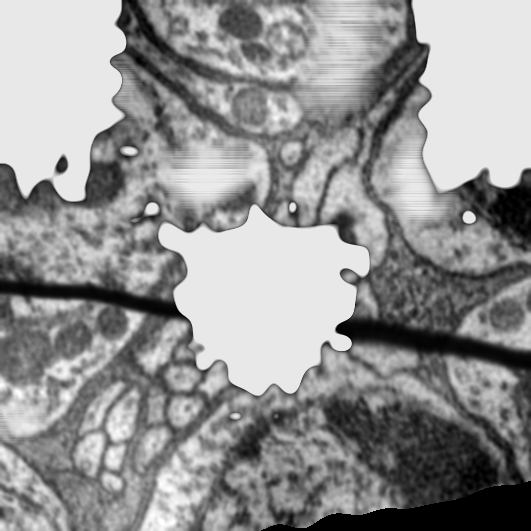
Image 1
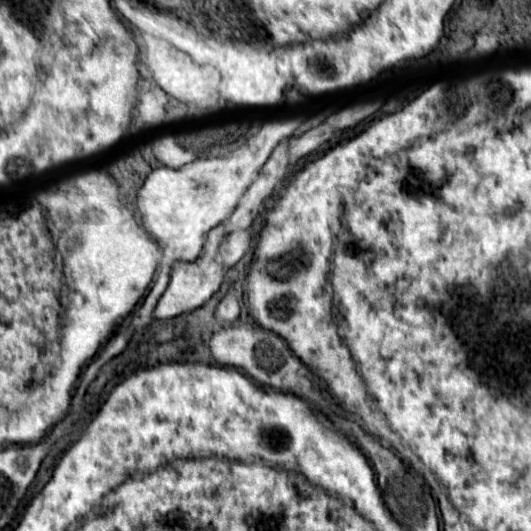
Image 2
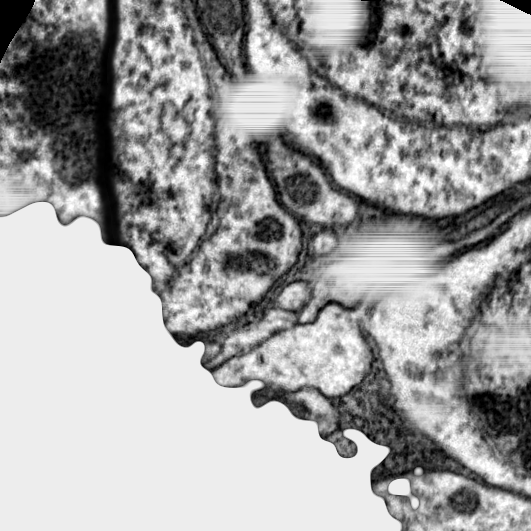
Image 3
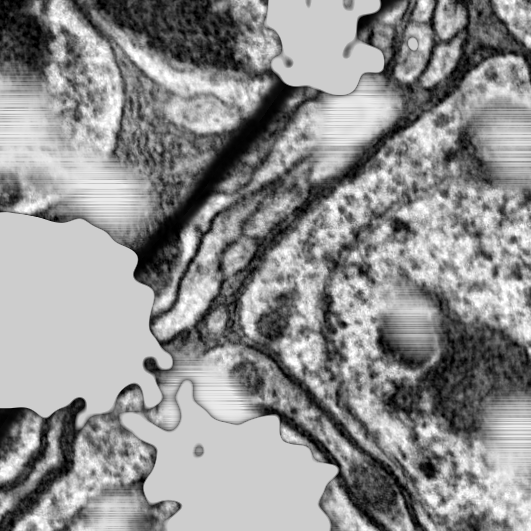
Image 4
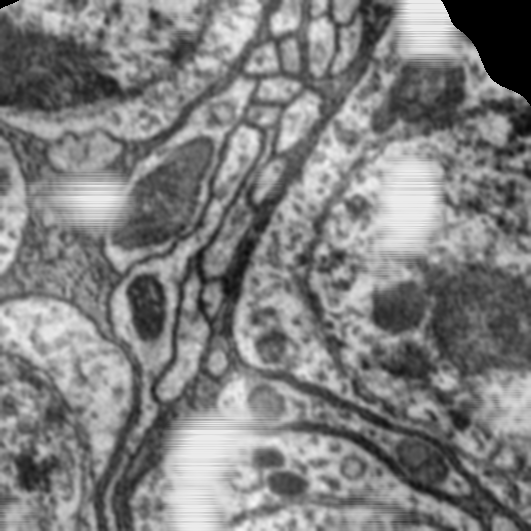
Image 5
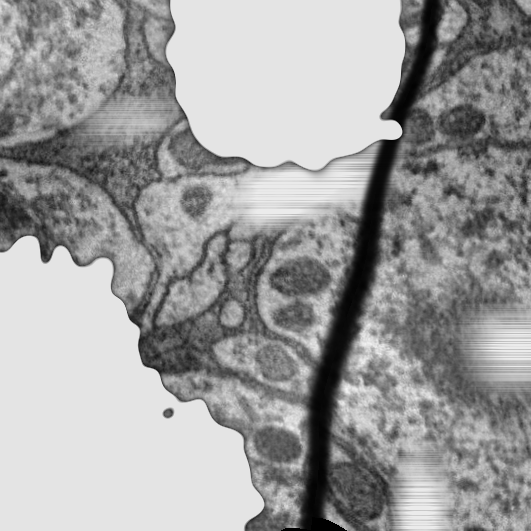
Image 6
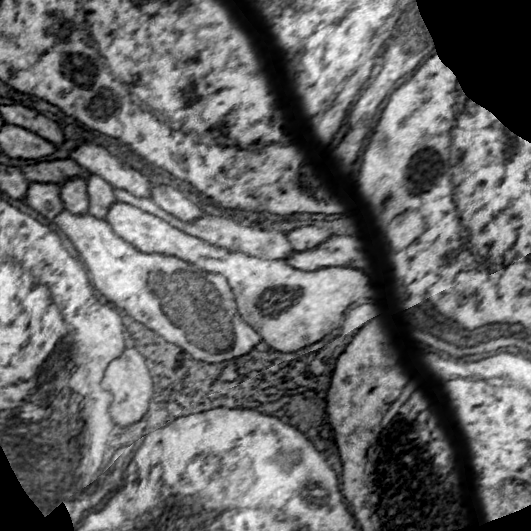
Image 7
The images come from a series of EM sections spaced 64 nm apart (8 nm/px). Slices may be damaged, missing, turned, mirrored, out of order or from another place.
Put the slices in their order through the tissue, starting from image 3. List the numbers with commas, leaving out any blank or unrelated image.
3, 2, 6, 7, 1, 5, 4

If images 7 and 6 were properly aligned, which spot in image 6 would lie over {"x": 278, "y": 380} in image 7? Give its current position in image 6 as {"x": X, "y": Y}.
{"x": 120, "y": 139}

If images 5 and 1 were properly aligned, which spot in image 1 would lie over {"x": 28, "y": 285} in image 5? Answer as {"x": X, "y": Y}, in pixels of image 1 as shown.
{"x": 453, "y": 289}

